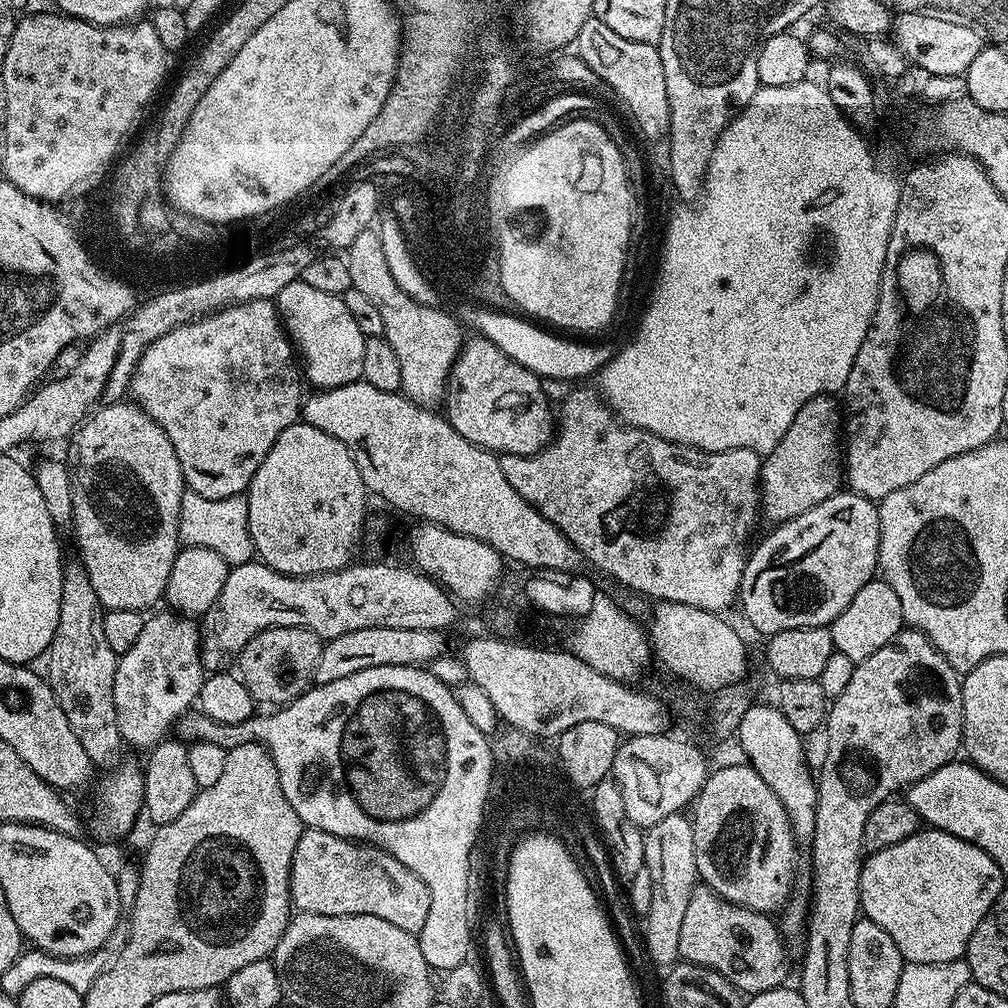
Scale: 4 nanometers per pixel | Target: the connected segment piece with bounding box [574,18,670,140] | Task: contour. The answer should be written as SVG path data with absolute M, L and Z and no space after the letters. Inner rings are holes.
M595 18L582 22L582 30L578 30L576 35L576 42L574 45L575 55L582 58L582 62L586 62L586 66L590 66L590 70L594 70L597 81L602 85L609 84L612 87L612 92L625 104L626 107L632 111L632 116L636 119L636 124L640 127L640 132L644 136L649 136L650 139L656 140L659 138L667 137L668 127L670 126L670 102L666 98L666 74L662 74L662 58L660 57L659 47L655 44L647 44L646 42L630 42L630 38L622 38L622 34L614 34L614 30L610 30L610 26L606 26L606 22L597 20Z

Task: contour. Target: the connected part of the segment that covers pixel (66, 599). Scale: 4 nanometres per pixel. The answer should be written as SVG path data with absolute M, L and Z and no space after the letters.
M78 560L69 561L64 568L62 606L58 628L46 653L46 679L62 712L70 723L70 730L82 743L87 757L95 767L113 767L118 761L122 739L118 732L114 706L114 680L118 658L103 633L105 608L98 600L89 575Z

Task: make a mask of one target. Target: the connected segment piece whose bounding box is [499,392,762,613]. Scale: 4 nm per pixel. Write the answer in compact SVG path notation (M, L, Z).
M572 392L564 400L564 405L558 408L558 427L554 438L540 452L533 456L499 457L502 474L506 474L506 482L518 490L518 494L538 514L545 516L558 530L562 532L580 552L585 561L588 560L600 572L613 576L620 584L625 584L632 592L641 592L644 596L653 596L653 601L669 600L675 604L685 604L701 608L707 612L723 613L724 608L733 607L740 591L740 579L746 563L746 548L744 539L748 536L748 515L760 507L760 465L761 453L749 448L738 450L722 450L721 452L703 452L701 448L688 448L685 444L675 444L661 436L650 434L641 428L630 428L627 424L614 418L607 404L601 402L595 395L588 392Z

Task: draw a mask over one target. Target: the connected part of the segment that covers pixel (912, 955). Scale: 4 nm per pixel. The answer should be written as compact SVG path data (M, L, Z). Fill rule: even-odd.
M928 826L898 842L898 846L886 846L886 850L878 850L865 859L860 875L860 907L867 919L894 938L894 946L898 946L907 963L941 964L959 960L967 953L970 934L978 930L978 922L994 906L1004 887L1006 878L986 850Z

